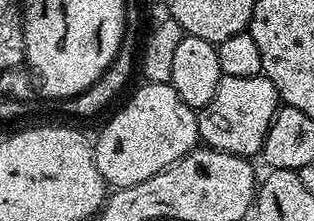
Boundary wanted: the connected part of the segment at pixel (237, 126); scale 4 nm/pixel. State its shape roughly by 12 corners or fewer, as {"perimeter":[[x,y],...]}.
{"perimeter":[[223,76],[200,142],[254,158],[280,107],[267,77]]}

